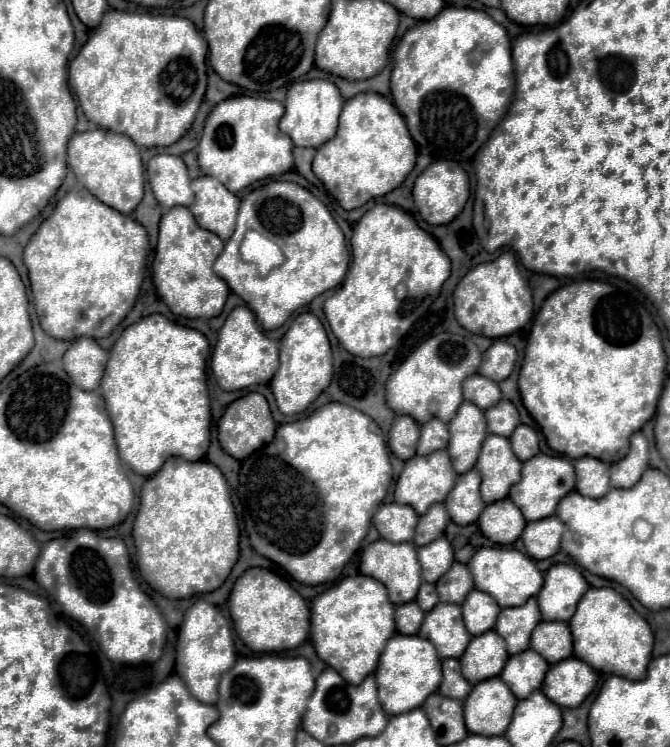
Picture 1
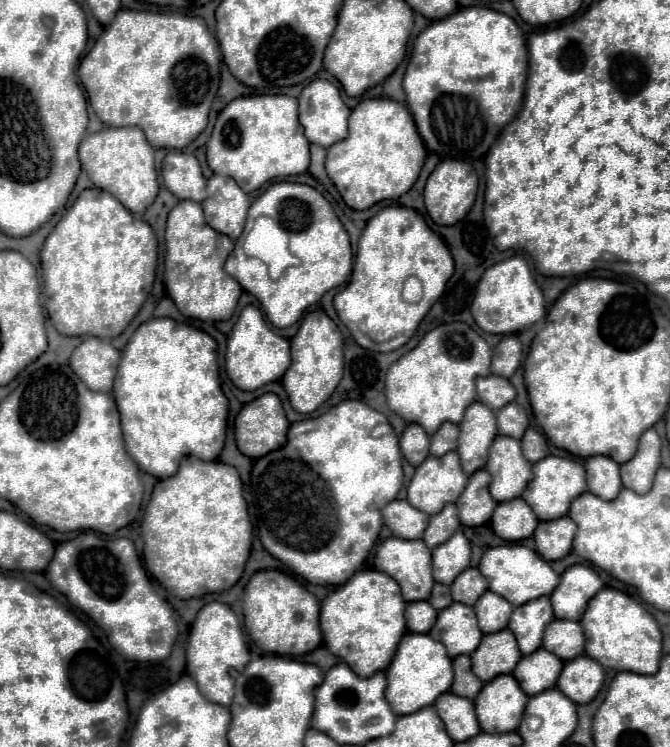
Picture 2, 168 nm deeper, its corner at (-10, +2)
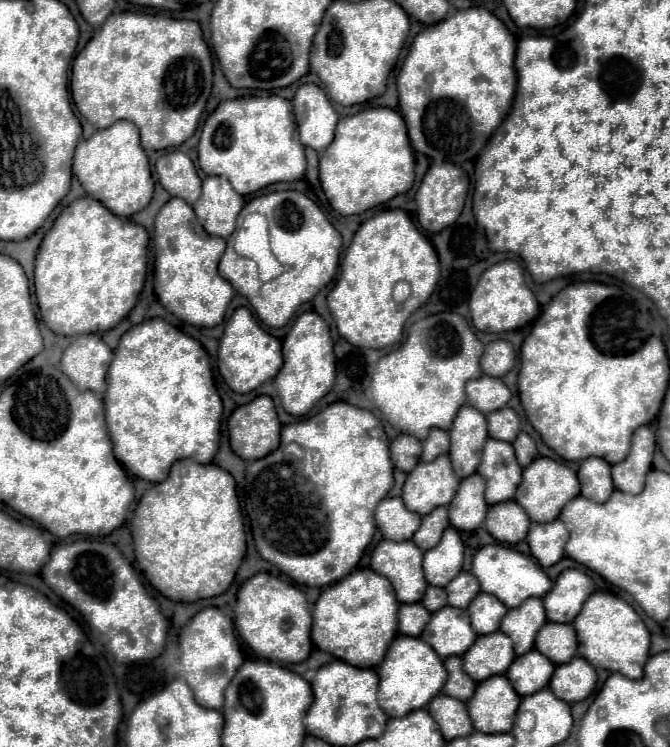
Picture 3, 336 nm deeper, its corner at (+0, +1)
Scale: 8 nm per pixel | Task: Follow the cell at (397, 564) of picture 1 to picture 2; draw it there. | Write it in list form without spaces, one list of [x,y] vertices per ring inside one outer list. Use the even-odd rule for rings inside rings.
[[[388,537],[378,545],[374,565],[378,571],[382,571],[382,573],[394,577],[394,581],[398,581],[404,601],[410,603],[410,601],[422,601],[422,599],[430,597],[430,589],[434,585],[432,557],[430,557],[430,549],[426,549],[424,541],[420,541],[420,539],[406,541],[406,539],[398,539],[398,537]]]

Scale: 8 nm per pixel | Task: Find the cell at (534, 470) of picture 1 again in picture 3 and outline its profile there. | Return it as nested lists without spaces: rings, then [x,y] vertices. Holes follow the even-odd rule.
[[[536,458],[536,462],[524,468],[522,484],[518,486],[514,500],[526,510],[532,522],[552,522],[560,516],[560,510],[566,506],[566,502],[570,502],[578,494],[580,494],[580,486],[574,470],[550,458]]]

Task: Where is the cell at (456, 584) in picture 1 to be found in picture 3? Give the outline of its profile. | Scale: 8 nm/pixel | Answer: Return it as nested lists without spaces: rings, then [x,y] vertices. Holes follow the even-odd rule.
[[[460,572],[446,586],[446,592],[448,592],[448,606],[468,608],[472,598],[476,598],[476,594],[480,592],[480,584],[476,582],[476,578],[470,572]]]

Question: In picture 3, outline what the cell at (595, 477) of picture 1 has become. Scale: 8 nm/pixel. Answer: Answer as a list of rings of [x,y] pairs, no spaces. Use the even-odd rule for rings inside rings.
[[[586,458],[578,470],[580,494],[592,502],[606,502],[614,490],[610,464],[602,458]]]

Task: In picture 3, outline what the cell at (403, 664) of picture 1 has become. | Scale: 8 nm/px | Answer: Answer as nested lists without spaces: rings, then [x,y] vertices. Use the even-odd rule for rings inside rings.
[[[404,634],[398,636],[396,642],[392,642],[388,654],[384,656],[384,662],[376,668],[376,672],[380,678],[378,704],[392,718],[424,708],[436,694],[440,694],[447,679],[442,658],[432,650],[432,646],[428,646],[422,638],[412,638]]]

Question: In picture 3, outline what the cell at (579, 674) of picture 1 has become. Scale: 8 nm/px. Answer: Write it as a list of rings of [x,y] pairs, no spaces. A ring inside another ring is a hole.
[[[576,656],[564,666],[556,666],[550,690],[556,698],[566,702],[580,702],[590,696],[596,688],[597,673],[590,662]]]

